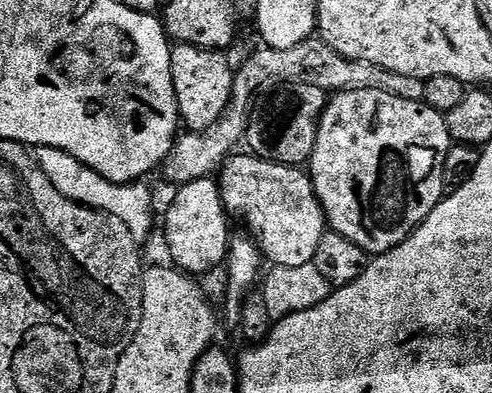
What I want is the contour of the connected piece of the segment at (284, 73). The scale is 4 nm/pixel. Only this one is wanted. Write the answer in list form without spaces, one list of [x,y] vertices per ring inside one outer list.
[[[319,37],[308,39],[299,45],[291,45],[291,49],[271,49],[270,47],[262,46],[260,50],[255,52],[242,67],[238,66],[236,68],[233,76],[233,96],[229,102],[229,108],[225,110],[221,120],[215,126],[200,133],[178,134],[173,145],[173,152],[168,155],[163,164],[163,172],[165,171],[167,182],[173,183],[172,185],[180,185],[182,183],[190,183],[191,181],[199,181],[200,179],[208,179],[214,173],[220,172],[225,160],[240,148],[237,147],[240,143],[242,146],[243,140],[246,138],[249,129],[249,117],[255,110],[253,98],[260,91],[266,90],[265,92],[268,92],[278,85],[288,85],[291,83],[295,85],[315,85],[327,93],[350,91],[351,89],[383,89],[383,93],[392,93],[395,97],[403,97],[403,101],[425,102],[424,79],[403,77],[403,73],[391,73],[379,65],[360,63],[354,59],[345,59],[339,53],[335,53],[335,49],[331,49],[331,45],[327,45]]]

